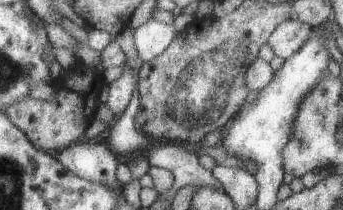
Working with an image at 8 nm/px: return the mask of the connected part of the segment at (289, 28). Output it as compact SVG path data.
M288 19L269 36L269 46L275 52L275 56L287 60L295 52L299 52L299 48L305 44L311 32L313 29L309 24Z

